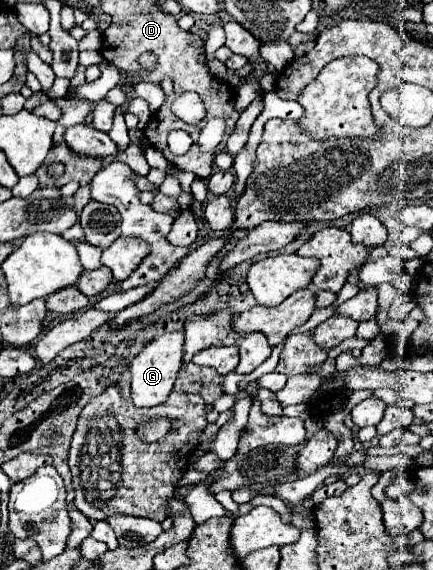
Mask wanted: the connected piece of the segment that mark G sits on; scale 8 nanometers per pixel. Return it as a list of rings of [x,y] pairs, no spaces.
[[[183,331],[163,333],[155,341],[151,341],[133,361],[131,361],[131,399],[135,407],[155,407],[167,401],[173,383],[177,379],[177,373],[181,369],[181,357],[183,357]]]

